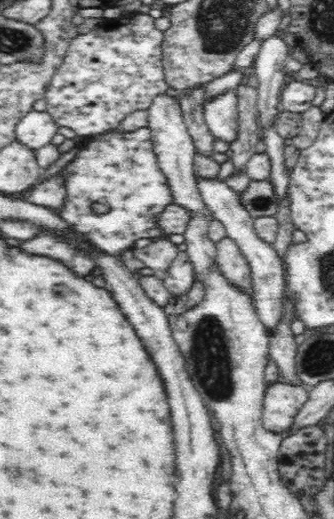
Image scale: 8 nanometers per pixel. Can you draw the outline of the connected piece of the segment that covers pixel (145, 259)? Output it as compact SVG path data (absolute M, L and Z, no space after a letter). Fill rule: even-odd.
M167 239L153 241L139 249L134 248L135 257L141 260L143 267L151 269L158 277L167 273L178 253L176 245Z

